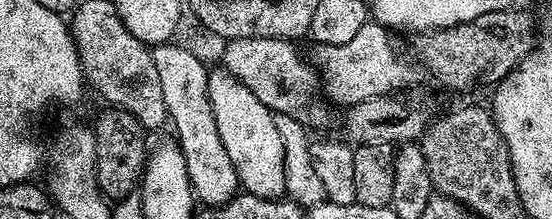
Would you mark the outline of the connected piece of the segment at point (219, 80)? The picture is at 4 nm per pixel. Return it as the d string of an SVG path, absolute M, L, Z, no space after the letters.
M226 69L218 70L212 70L207 77L209 105L221 145L225 145L229 161L233 161L233 169L237 169L240 188L253 197L284 198L287 194L285 146L277 131L275 112L261 105L261 101L257 101L257 97L253 97L253 93L249 93L249 89L245 89L245 85L241 85L241 81L234 79Z

